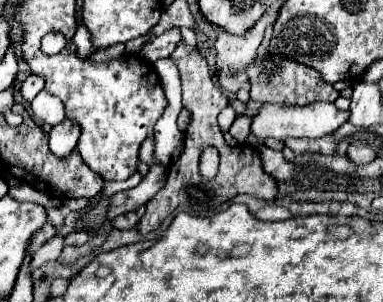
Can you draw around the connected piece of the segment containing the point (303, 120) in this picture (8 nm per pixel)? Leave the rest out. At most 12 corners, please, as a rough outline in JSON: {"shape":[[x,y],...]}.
{"shape":[[267,103],[251,133],[265,139],[317,139],[347,119],[333,103]]}

